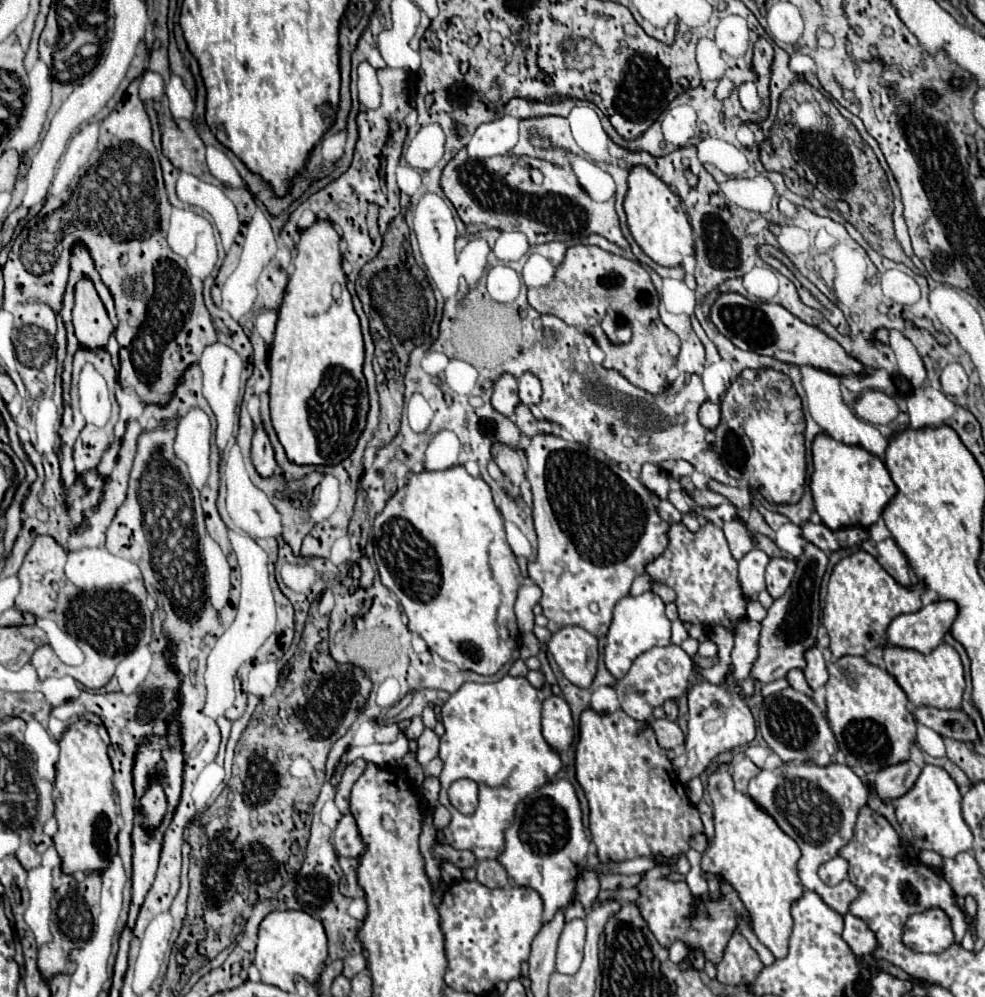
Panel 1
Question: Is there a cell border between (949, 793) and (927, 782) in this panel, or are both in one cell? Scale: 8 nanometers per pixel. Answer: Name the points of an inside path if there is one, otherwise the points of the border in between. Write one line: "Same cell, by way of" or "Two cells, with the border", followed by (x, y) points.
Same cell, by way of (938, 790)

